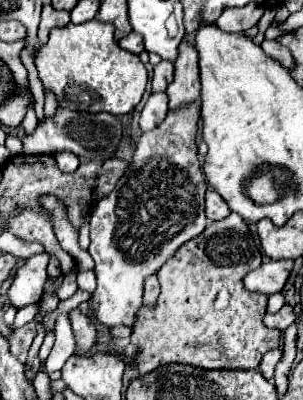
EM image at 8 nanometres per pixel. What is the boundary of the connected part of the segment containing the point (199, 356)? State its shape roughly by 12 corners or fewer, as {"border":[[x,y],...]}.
{"border":[[238,213],[208,223],[158,271],[130,343],[164,363],[258,369],[280,345],[262,255]]}

